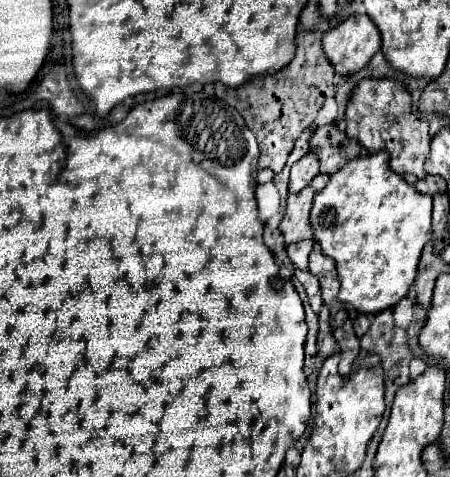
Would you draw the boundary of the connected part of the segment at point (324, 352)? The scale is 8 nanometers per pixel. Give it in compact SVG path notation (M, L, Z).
M323 305L319 311L319 333L317 333L317 347L319 347L319 355L323 359L331 357L337 351L337 341L331 333L331 325L329 325L329 309Z

